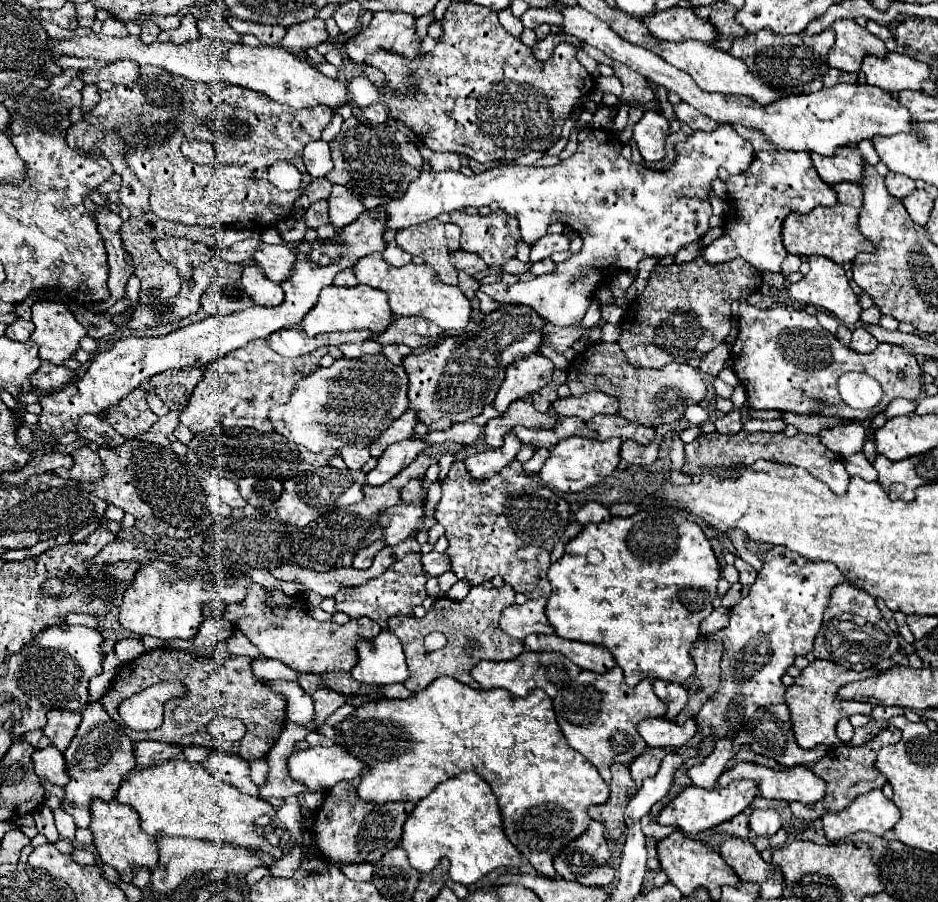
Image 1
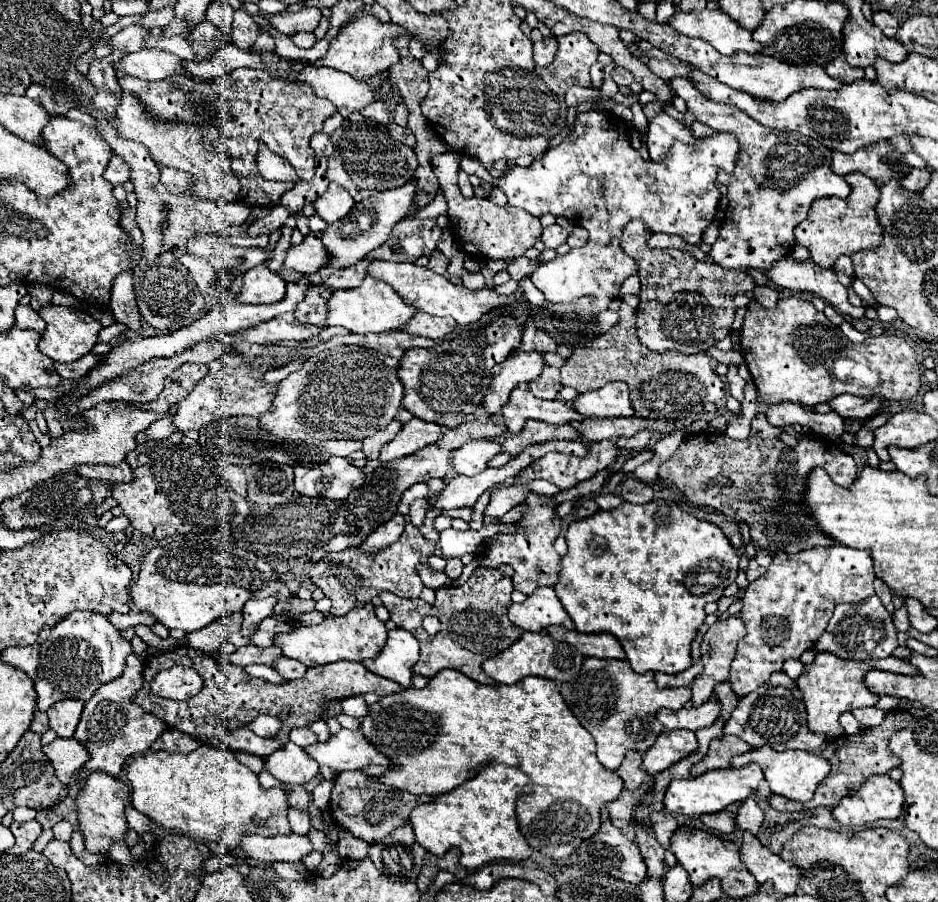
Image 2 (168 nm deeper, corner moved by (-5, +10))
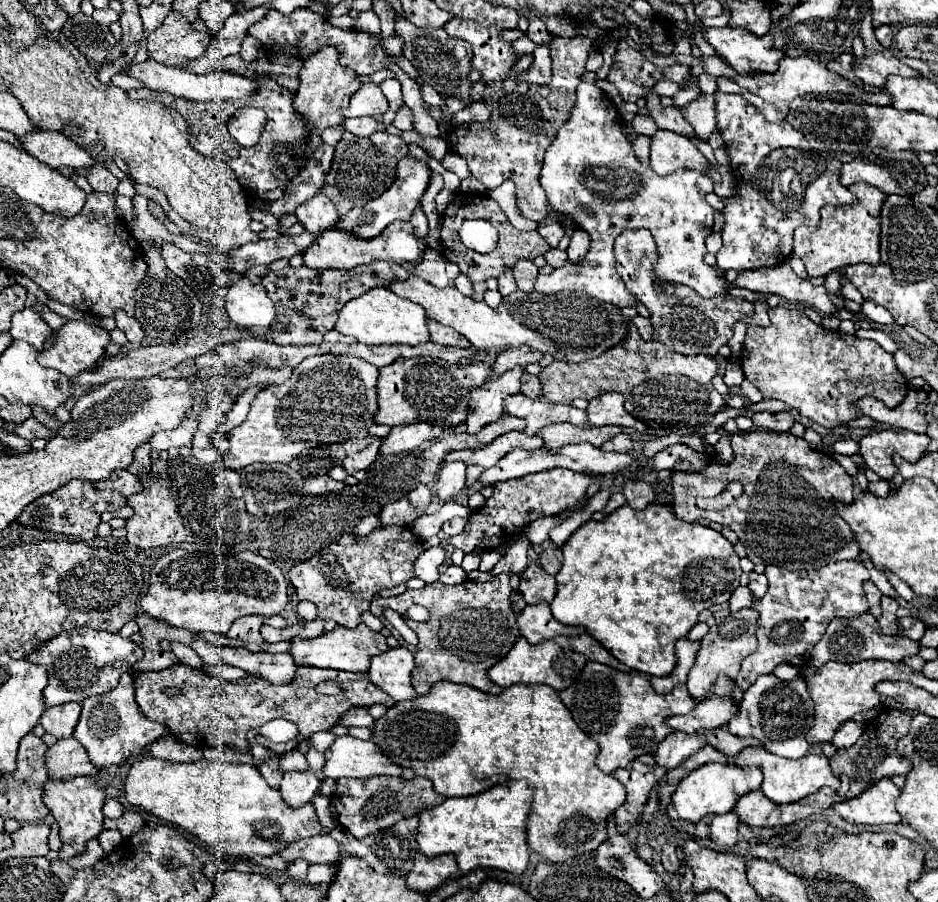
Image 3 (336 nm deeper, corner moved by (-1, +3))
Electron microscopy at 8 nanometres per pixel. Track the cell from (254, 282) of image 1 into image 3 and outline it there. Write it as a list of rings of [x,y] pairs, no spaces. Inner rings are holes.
[[[241,276],[227,292],[229,318],[239,328],[269,326],[275,320],[275,304],[267,296],[261,284],[251,284],[247,276]]]

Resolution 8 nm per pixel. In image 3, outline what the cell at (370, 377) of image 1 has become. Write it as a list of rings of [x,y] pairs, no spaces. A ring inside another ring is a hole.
[[[355,356],[305,358],[281,386],[269,386],[257,394],[247,420],[229,432],[231,446],[221,464],[231,470],[241,470],[253,462],[289,464],[303,448],[369,438],[369,426],[375,424],[379,410],[377,376],[379,368]]]

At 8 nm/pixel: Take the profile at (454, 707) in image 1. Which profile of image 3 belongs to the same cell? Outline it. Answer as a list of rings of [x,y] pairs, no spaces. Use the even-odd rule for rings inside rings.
[[[437,682],[431,686],[431,690],[425,694],[425,696],[417,696],[413,700],[407,700],[407,702],[399,702],[395,706],[391,706],[387,710],[387,714],[379,720],[375,720],[375,726],[373,726],[373,742],[379,746],[379,750],[391,758],[397,766],[401,768],[411,768],[415,772],[415,776],[425,776],[433,782],[433,788],[437,794],[441,794],[443,798],[449,798],[449,796],[471,796],[471,794],[479,794],[495,784],[501,784],[505,780],[525,780],[531,790],[533,790],[533,808],[531,808],[531,816],[529,816],[529,822],[527,822],[527,842],[529,846],[543,858],[559,864],[559,862],[565,862],[577,854],[583,854],[583,852],[591,852],[595,850],[601,842],[607,840],[607,830],[605,830],[605,822],[607,818],[625,802],[625,788],[621,786],[621,782],[611,774],[603,774],[597,766],[595,766],[595,756],[599,754],[599,746],[595,740],[591,740],[583,730],[579,730],[579,726],[575,724],[575,720],[571,718],[569,710],[563,706],[559,694],[545,686],[545,684],[513,684],[509,686],[507,690],[503,690],[499,696],[489,696],[487,692],[481,692],[481,690],[475,690],[471,686],[465,686],[465,684],[453,684],[453,682]]]

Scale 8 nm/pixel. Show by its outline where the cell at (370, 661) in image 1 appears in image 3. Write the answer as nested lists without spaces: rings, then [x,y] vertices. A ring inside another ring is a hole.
[[[397,646],[379,656],[373,656],[367,674],[375,686],[387,692],[395,702],[401,702],[417,698],[417,692],[411,686],[411,670],[413,654],[407,648]]]

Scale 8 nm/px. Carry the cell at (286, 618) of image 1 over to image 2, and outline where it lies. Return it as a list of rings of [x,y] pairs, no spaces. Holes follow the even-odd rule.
[[[363,605],[355,611],[349,611],[347,615],[339,619],[325,619],[321,625],[315,627],[293,627],[291,633],[281,633],[275,637],[275,645],[281,645],[283,655],[301,661],[307,667],[335,663],[341,659],[347,661],[363,661],[369,657],[379,655],[379,651],[385,647],[387,641],[387,627],[375,617],[375,607]]]

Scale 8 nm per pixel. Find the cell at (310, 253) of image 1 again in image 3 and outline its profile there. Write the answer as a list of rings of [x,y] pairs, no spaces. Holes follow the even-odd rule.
[[[405,156],[403,160],[399,160],[399,170],[397,170],[397,178],[395,182],[391,184],[389,190],[385,190],[385,194],[381,194],[379,198],[367,202],[363,208],[355,208],[351,210],[347,216],[343,216],[339,222],[337,222],[337,230],[345,230],[349,234],[353,234],[355,238],[359,240],[369,240],[369,238],[377,238],[391,222],[395,220],[409,220],[409,216],[413,214],[415,206],[419,204],[427,184],[429,184],[429,176],[431,176],[431,170],[415,160],[413,156]]]

